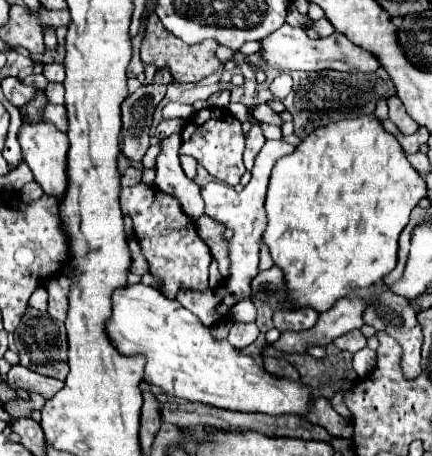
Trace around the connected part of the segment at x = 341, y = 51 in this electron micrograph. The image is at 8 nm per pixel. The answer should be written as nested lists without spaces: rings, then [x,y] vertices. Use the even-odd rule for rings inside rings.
[[[284,23],[270,37],[262,39],[262,57],[270,67],[280,69],[280,71],[312,73],[312,71],[332,69],[332,71],[346,71],[346,73],[372,73],[380,67],[380,63],[378,63],[378,59],[374,59],[374,55],[370,55],[362,47],[356,47],[354,43],[350,43],[340,33],[334,33],[330,37],[322,37],[322,39],[314,41],[314,39],[308,39],[304,29],[290,27],[288,23]]]

